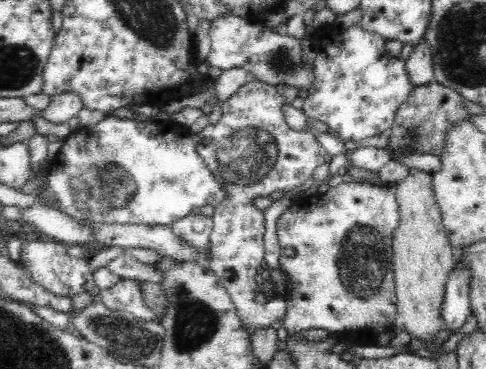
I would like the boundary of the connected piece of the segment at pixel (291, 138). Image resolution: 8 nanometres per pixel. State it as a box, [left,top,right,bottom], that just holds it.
[196,78,326,339]

